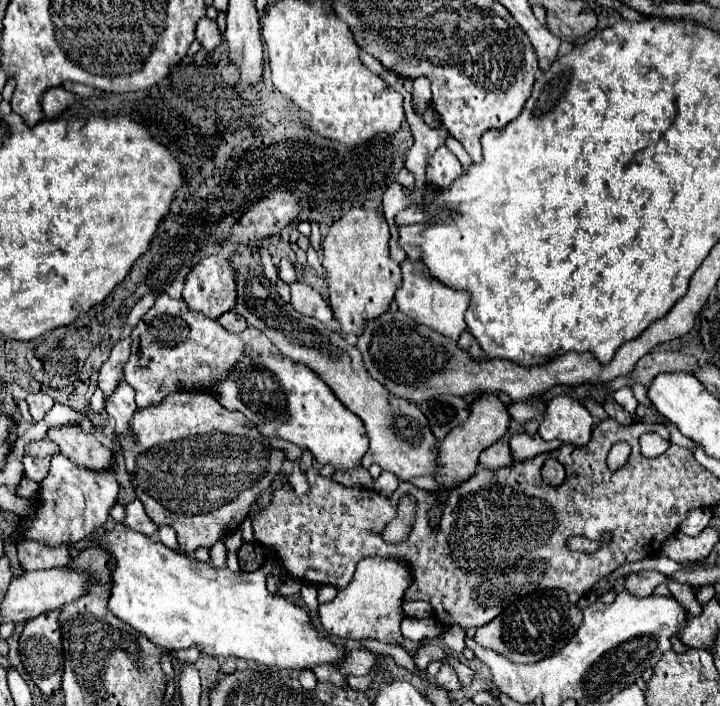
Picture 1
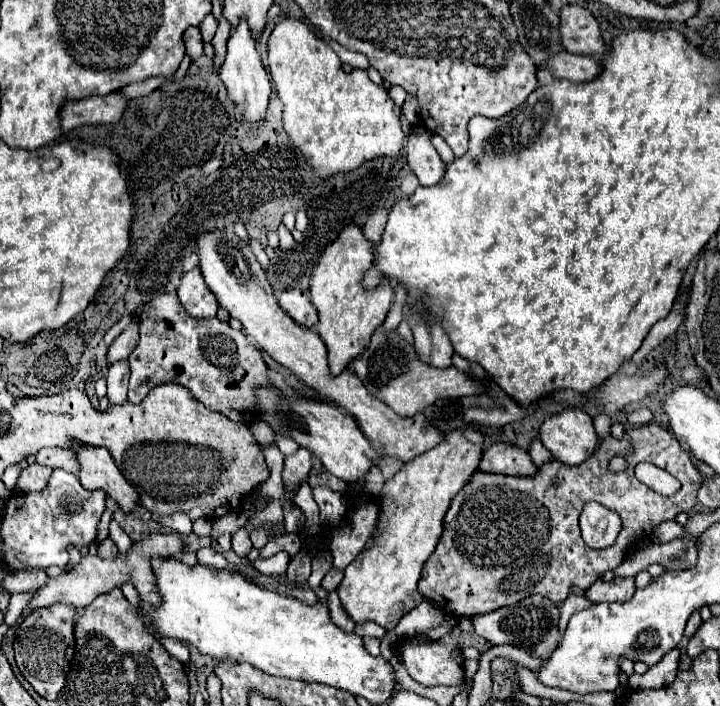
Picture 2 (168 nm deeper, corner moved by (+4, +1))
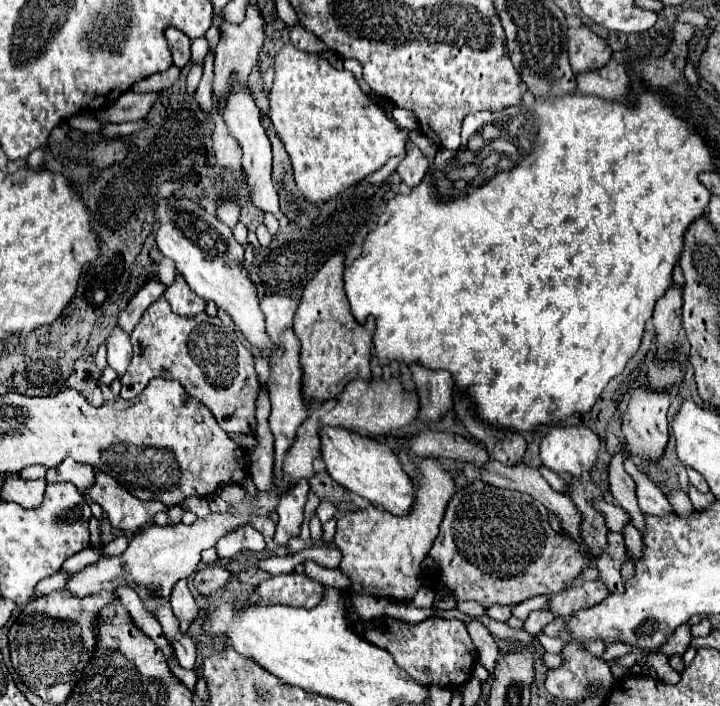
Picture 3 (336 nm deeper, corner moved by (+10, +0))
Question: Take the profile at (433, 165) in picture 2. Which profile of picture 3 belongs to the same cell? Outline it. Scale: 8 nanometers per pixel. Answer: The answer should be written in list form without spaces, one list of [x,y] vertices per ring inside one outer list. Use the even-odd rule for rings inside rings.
[[[410,145],[408,147],[408,155],[406,159],[398,165],[396,173],[400,175],[400,179],[408,185],[408,187],[416,187],[422,177],[426,175],[426,169],[428,169],[428,161],[426,157],[420,153],[420,149],[416,145]]]

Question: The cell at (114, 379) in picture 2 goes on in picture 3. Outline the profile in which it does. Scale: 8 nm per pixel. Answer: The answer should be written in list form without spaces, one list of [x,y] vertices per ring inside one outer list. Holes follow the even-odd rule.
[[[116,325],[110,337],[106,339],[106,347],[108,347],[108,365],[116,369],[118,375],[124,375],[124,371],[130,365],[130,357],[132,357],[130,337]]]

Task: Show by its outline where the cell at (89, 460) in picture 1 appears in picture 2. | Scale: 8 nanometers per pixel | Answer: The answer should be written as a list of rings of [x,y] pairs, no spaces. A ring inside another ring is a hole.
[[[72,444],[80,464],[80,484],[88,490],[104,490],[128,514],[138,504],[138,494],[116,468],[108,448],[92,448],[88,444]]]

